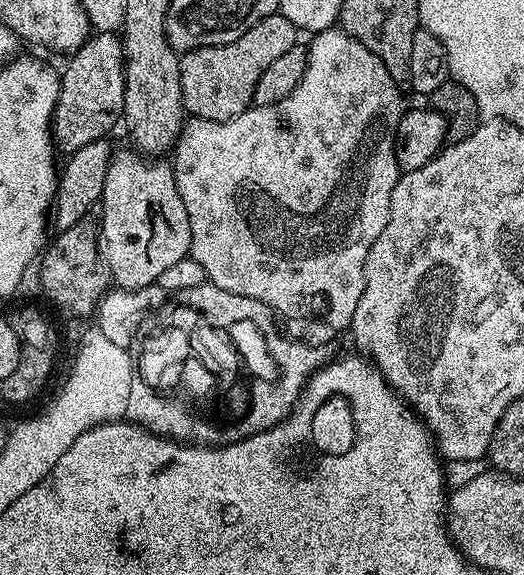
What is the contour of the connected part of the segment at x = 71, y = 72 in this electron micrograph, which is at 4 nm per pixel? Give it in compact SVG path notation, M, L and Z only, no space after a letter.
M97 32L85 41L82 48L68 57L69 65L60 73L61 89L57 105L53 110L51 131L53 142L62 153L68 154L79 150L79 146L87 146L87 142L108 137L113 123L122 119L125 111L125 49L121 46L120 35L111 32Z

